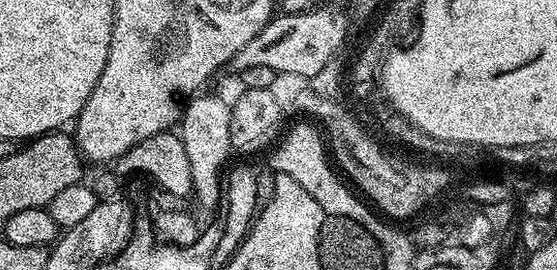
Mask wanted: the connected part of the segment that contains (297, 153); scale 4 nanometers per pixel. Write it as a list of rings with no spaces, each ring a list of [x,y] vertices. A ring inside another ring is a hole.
[[[311,123],[308,124],[300,124],[293,132],[285,131],[283,133],[282,139],[279,141],[279,144],[281,144],[278,144],[275,149],[277,168],[289,173],[290,178],[294,178],[294,182],[298,182],[298,186],[304,192],[304,195],[317,203],[318,210],[336,208],[340,214],[348,214],[348,216],[360,220],[362,224],[366,224],[376,234],[376,220],[373,220],[372,216],[368,215],[364,208],[361,208],[363,199],[339,175],[336,177],[332,173],[333,165],[330,163],[330,156],[326,151],[325,137],[319,131],[316,133],[311,128],[311,126],[313,127]],[[328,160],[330,165],[328,165]]]

